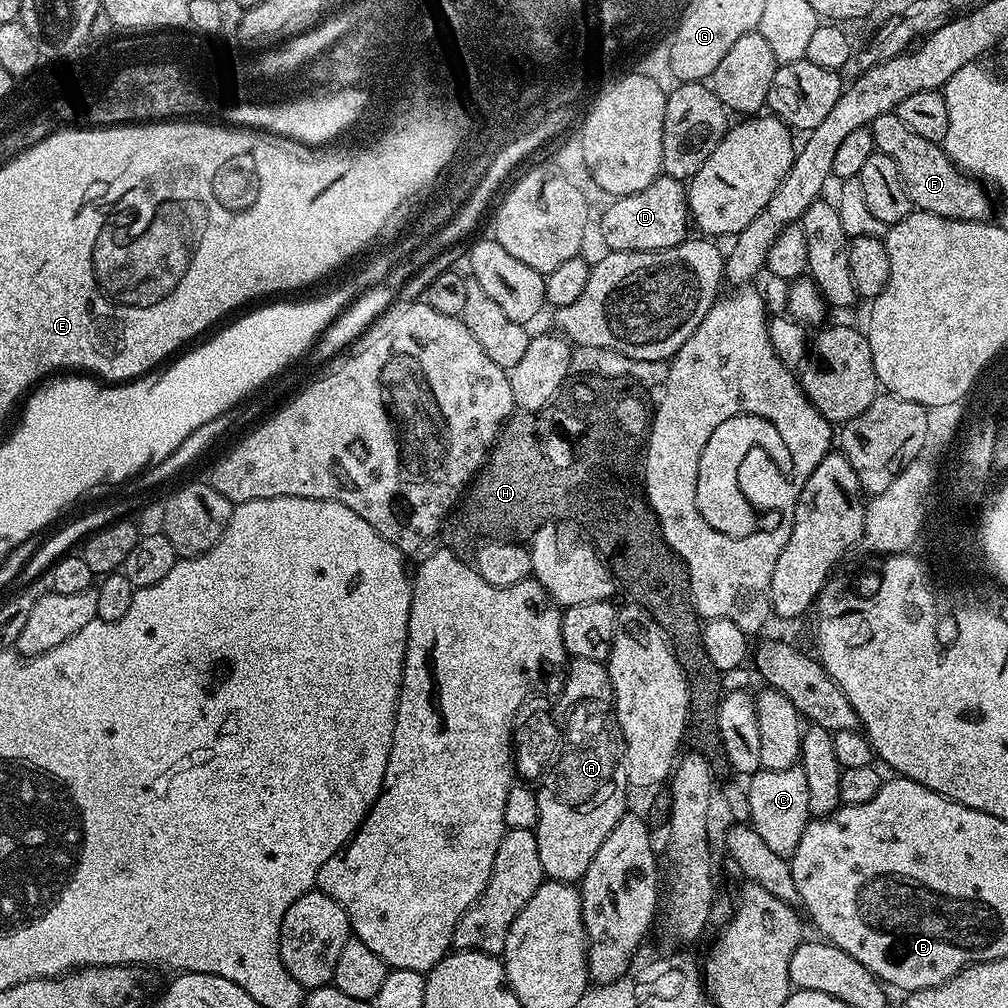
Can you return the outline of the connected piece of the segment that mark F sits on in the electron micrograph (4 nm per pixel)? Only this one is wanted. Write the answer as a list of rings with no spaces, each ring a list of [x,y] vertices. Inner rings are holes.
[[[895,112],[878,114],[870,127],[876,151],[894,158],[894,166],[898,166],[898,174],[902,174],[906,194],[919,211],[951,220],[987,221],[991,212],[993,215],[994,200],[988,197],[989,189],[975,176],[961,172],[937,141],[914,134],[914,130],[910,130],[910,126],[906,126]]]

